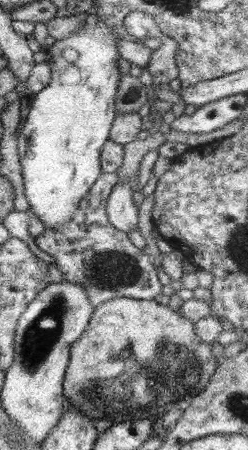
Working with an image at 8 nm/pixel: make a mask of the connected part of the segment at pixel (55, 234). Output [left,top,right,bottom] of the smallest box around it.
[34,172,163,308]

